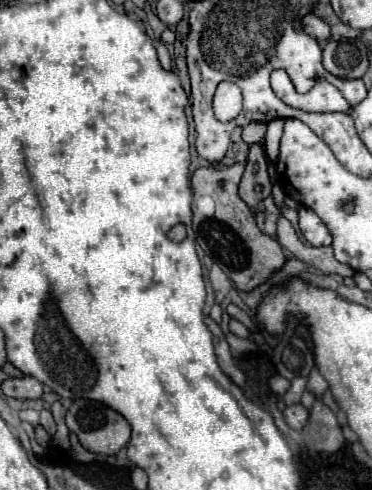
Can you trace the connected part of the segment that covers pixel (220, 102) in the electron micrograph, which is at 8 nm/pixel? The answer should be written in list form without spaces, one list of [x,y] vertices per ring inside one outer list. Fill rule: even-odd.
[[[222,81],[214,93],[212,107],[220,121],[232,121],[242,107],[242,91],[230,81]]]

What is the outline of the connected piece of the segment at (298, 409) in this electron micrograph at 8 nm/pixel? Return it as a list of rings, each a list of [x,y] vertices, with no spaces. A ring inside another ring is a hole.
[[[290,405],[290,407],[284,409],[284,419],[292,429],[302,431],[302,427],[308,421],[308,409],[302,407],[302,405]]]

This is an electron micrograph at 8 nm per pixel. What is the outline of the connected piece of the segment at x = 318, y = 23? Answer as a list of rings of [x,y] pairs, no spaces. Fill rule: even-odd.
[[[304,15],[302,17],[302,27],[314,39],[326,39],[330,35],[330,27],[326,25],[326,21],[316,17],[316,15]]]

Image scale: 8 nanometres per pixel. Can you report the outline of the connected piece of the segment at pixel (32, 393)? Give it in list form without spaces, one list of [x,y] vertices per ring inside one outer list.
[[[20,377],[20,379],[6,379],[2,381],[2,393],[14,399],[40,399],[42,397],[42,383],[34,377]]]

